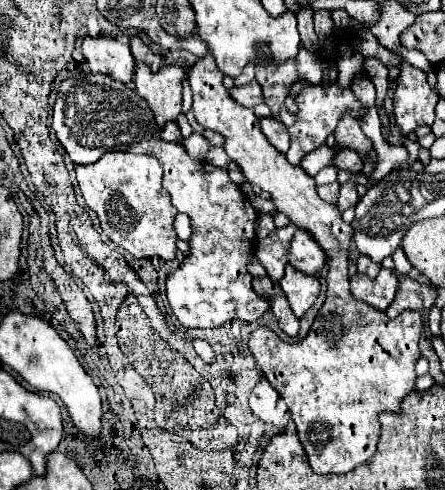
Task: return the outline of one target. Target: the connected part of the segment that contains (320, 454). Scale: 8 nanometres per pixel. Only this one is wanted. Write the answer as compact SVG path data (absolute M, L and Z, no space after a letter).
M206 55L198 59L188 71L188 83L194 95L194 117L204 129L212 129L224 137L224 151L234 161L246 181L258 185L262 191L270 195L270 201L278 211L282 211L290 223L308 231L320 247L326 247L326 263L328 263L328 295L324 305L318 311L318 317L302 343L282 343L270 329L258 327L248 341L248 347L268 383L284 397L288 411L296 423L300 443L308 455L308 463L314 473L346 473L354 467L366 463L376 453L376 443L380 437L380 421L378 417L384 411L398 413L402 399L414 391L416 383L416 361L422 355L418 349L422 317L418 311L402 311L396 319L388 319L386 313L358 301L350 293L348 281L348 247L352 241L354 229L342 221L342 215L336 205L322 201L316 193L316 183L310 175L306 175L300 167L288 163L284 153L274 149L264 133L260 131L260 123L252 109L238 105L230 93L222 85L224 75L218 71L214 57Z

